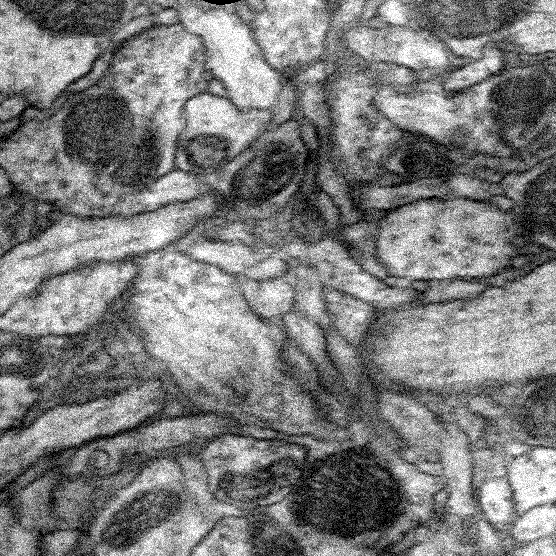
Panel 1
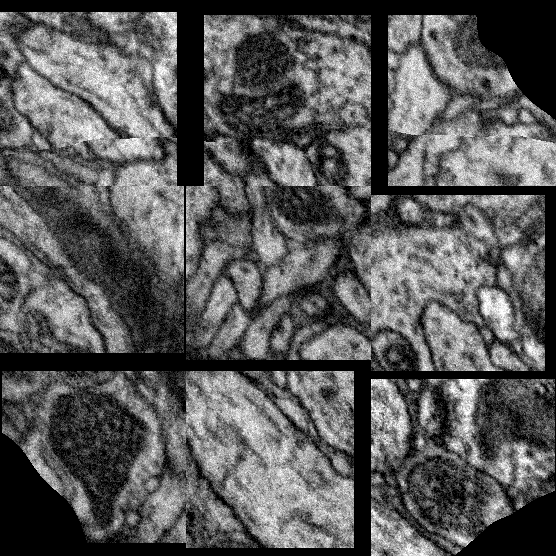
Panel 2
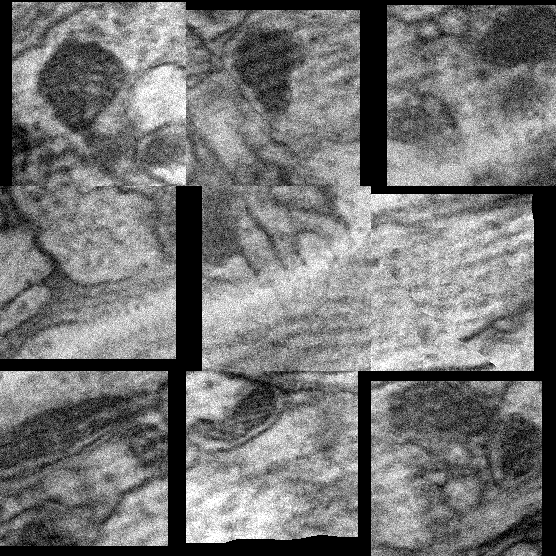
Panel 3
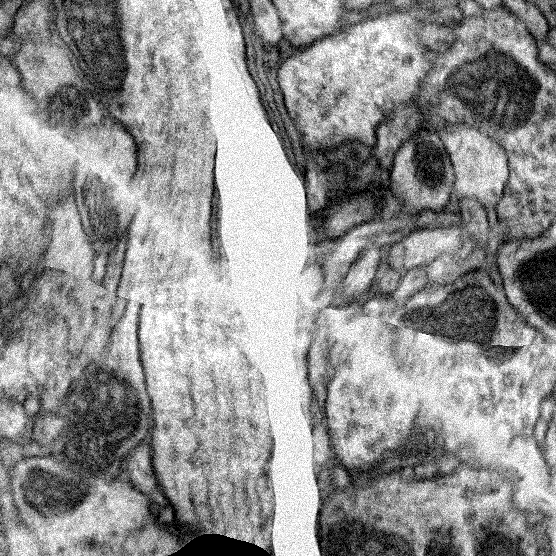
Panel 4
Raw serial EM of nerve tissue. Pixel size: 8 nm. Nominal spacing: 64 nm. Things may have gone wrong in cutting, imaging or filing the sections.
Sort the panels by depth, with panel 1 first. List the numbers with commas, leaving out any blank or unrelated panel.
1, 2, 3, 4

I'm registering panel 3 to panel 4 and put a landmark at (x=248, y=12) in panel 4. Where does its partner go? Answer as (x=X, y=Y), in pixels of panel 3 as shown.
(x=27, y=323)

